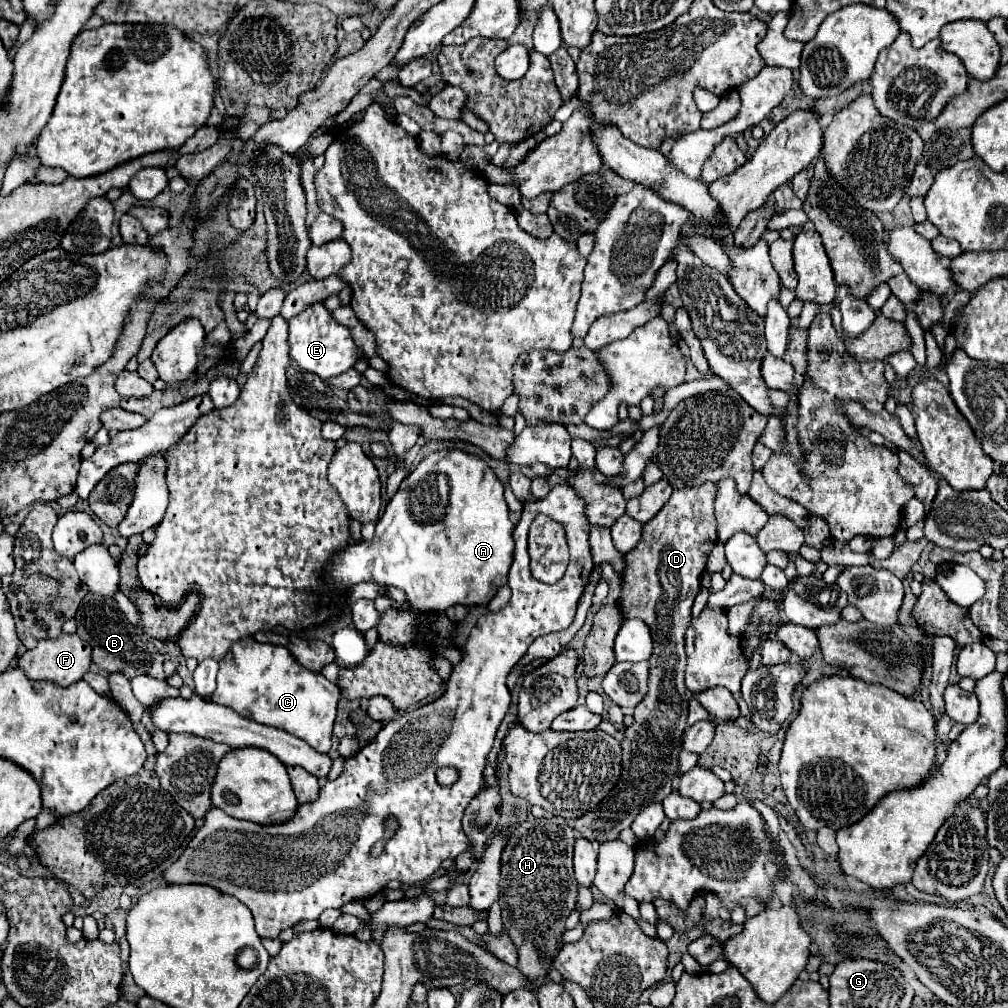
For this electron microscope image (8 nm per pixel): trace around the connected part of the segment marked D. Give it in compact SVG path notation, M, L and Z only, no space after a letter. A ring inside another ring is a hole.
M705 483L701 487L675 489L655 519L643 525L643 537L633 551L625 555L619 605L623 617L643 619L653 633L655 651L649 659L651 679L645 699L635 707L633 725L621 739L621 779L613 791L591 811L581 815L573 829L599 847L619 837L633 819L651 803L661 803L673 791L673 779L679 775L679 753L687 729L687 687L683 683L685 667L685 631L691 623L691 605L699 593L707 555L715 545L713 501L719 487Z

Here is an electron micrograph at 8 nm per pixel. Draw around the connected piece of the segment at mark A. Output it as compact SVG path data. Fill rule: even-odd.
M459 449L455 451L449 451L445 457L439 459L441 453L437 453L435 457L435 463L433 463L433 455L425 457L417 469L413 473L409 473L405 477L405 481L401 483L399 491L391 497L391 501L387 503L385 507L385 513L383 517L377 521L377 529L375 529L375 537L373 541L369 543L361 543L361 545L349 545L345 547L343 551L335 553L333 559L331 559L331 565L329 569L325 571L325 579L337 587L337 589L349 589L351 585L357 585L361 581L377 581L377 583L383 583L383 585L393 585L401 591L405 591L409 603L413 609L417 609L422 613L427 611L447 611L449 607L453 605L465 605L465 607L485 607L489 605L489 601L493 599L493 595L499 591L499 587L507 585L507 573L509 573L509 567L511 567L511 561L513 561L513 523L509 521L509 513L507 513L507 503L503 499L503 485L501 481L495 477L495 473L477 457L473 455L467 455Z

